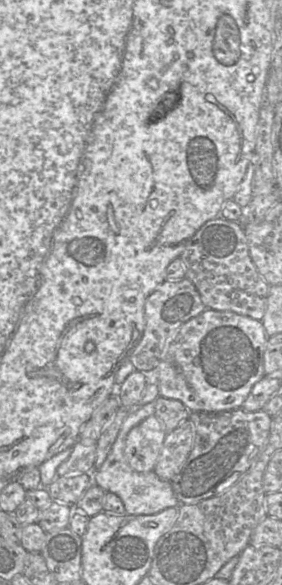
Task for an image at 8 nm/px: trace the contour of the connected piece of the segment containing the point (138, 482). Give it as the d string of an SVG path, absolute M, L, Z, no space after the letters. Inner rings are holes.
M155 401L129 410L110 453L101 467L93 471L92 484L98 485L105 492L116 494L122 500L125 513L128 515L153 515L167 508L179 507L181 505L174 496L169 481L161 480L153 470L145 473L135 471L130 467L124 455L125 440L129 431L154 414Z

